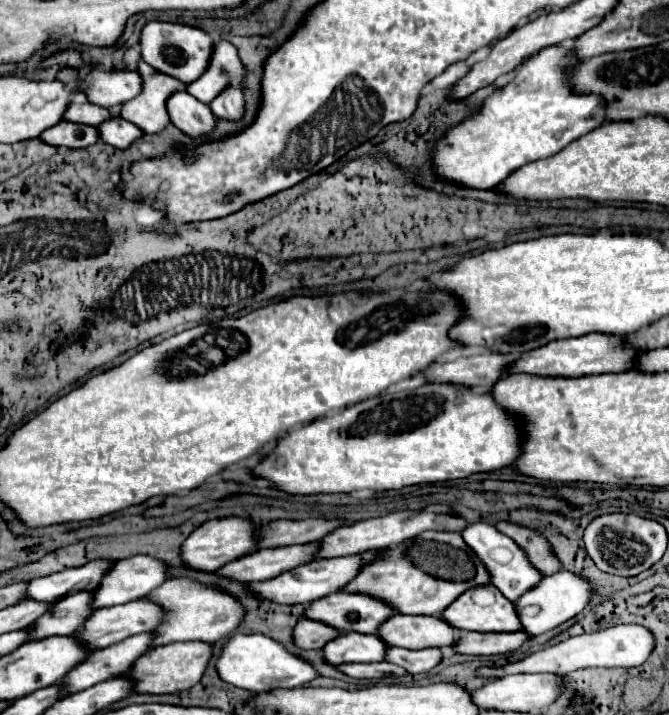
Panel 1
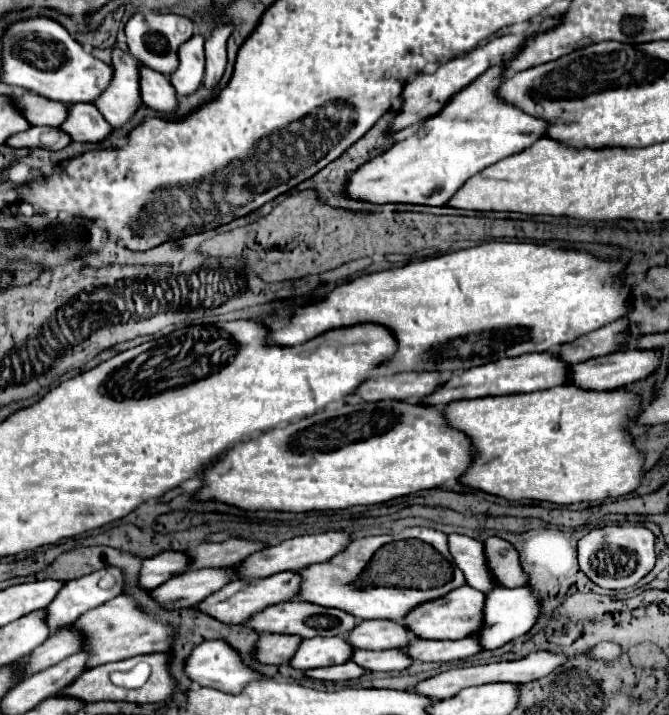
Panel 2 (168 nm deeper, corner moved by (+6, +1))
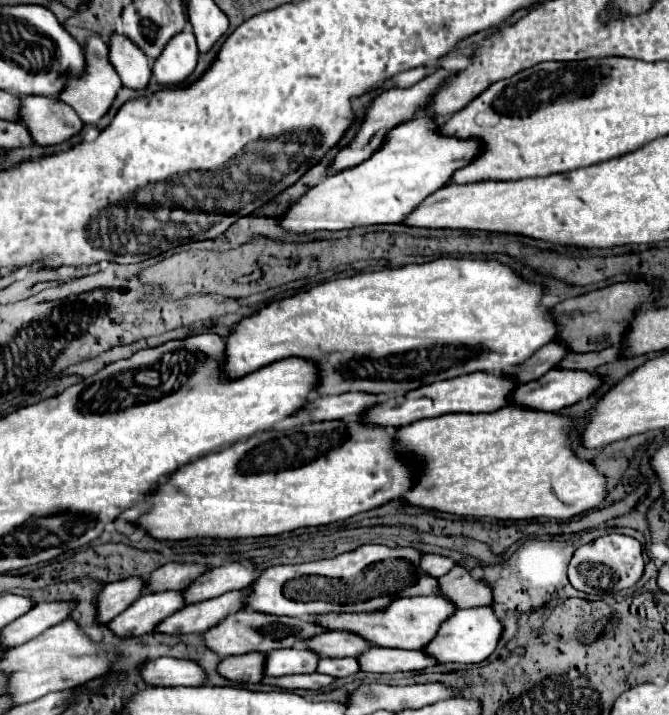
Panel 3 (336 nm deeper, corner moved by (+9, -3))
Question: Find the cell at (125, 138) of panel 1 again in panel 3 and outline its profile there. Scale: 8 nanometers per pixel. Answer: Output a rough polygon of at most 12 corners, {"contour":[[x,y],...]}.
{"contour":[[27,97],[21,121],[37,145],[59,145],[83,129],[75,109]]}

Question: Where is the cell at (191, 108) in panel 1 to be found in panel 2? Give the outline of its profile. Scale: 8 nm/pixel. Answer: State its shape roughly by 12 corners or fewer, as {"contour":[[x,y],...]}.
{"contour":[[138,63],[142,101],[174,111],[176,95],[166,75]]}

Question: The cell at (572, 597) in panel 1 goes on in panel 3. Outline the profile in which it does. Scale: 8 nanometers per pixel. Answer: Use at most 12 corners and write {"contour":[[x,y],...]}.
{"contour":[[491,605],[459,609],[425,653],[439,663],[481,663],[503,623]]}

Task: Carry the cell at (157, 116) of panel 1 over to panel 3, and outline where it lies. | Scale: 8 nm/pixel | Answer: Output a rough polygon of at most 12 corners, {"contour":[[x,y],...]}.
{"contour":[[87,39],[85,77],[59,99],[85,123],[99,123],[121,85],[109,47]]}

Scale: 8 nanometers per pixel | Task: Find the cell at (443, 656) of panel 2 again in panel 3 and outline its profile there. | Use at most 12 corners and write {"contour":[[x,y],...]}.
{"contour":[[371,647],[361,671],[421,671],[437,665],[425,651]]}

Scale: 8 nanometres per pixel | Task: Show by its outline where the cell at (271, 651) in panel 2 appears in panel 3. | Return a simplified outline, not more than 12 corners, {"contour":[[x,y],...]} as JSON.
{"contour":[[265,653],[225,657],[219,673],[239,683],[265,677]]}

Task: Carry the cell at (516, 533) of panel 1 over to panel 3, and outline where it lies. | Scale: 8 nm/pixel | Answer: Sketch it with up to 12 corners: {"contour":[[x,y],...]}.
{"contour":[[461,565],[439,579],[457,609],[489,605],[487,581]]}

